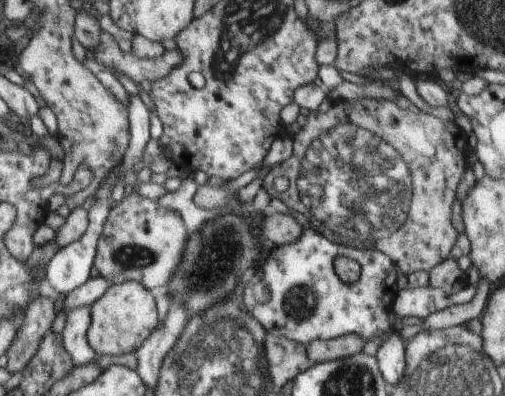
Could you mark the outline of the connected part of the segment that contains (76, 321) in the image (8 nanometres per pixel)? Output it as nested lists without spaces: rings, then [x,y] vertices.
[[[79,308],[68,316],[66,329],[63,330],[66,350],[71,354],[77,367],[91,364],[99,357],[90,344],[92,323],[92,308]]]

